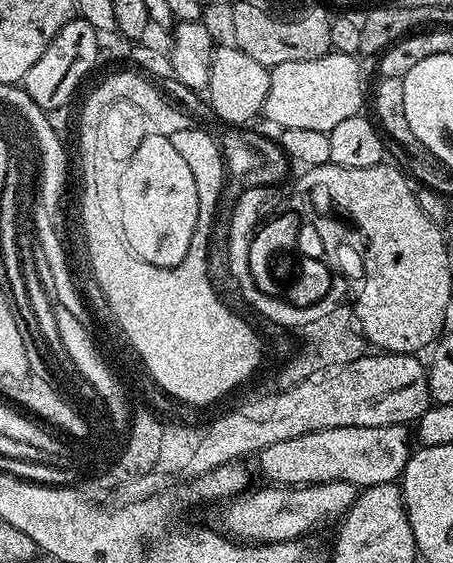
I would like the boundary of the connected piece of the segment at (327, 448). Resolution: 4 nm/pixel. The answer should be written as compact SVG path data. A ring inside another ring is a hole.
M405 426L400 427L341 427L340 429L324 429L323 431L313 431L304 437L296 437L288 441L276 441L272 445L268 445L263 451L257 452L256 460L258 459L258 467L262 470L263 480L269 481L274 485L305 485L308 483L331 483L332 481L344 480L350 483L356 489L363 487L371 487L372 485L384 485L385 483L392 483L402 478L402 471L408 465L410 456L412 454L412 446L410 447L410 439L412 443L412 435L410 435Z

